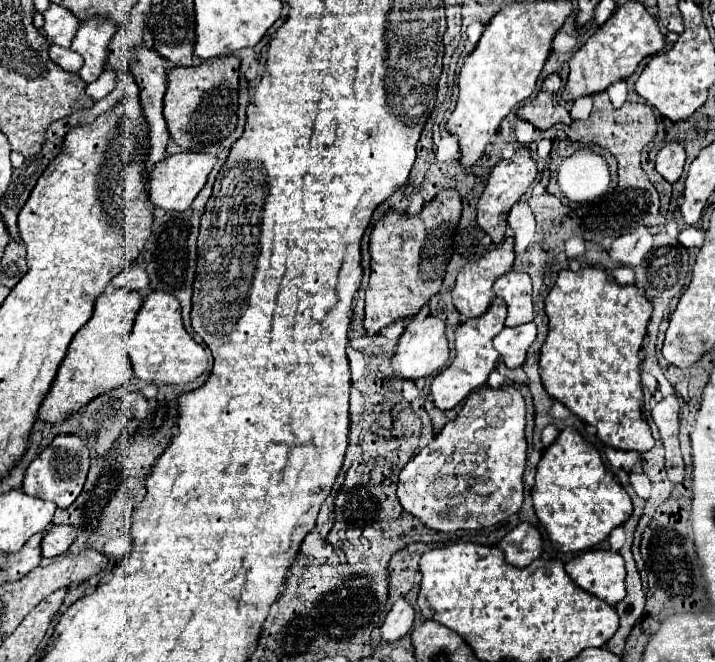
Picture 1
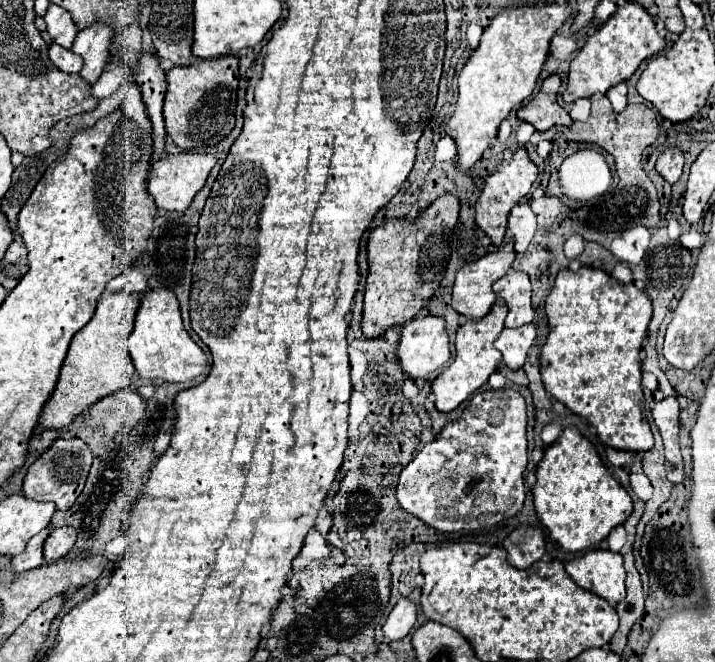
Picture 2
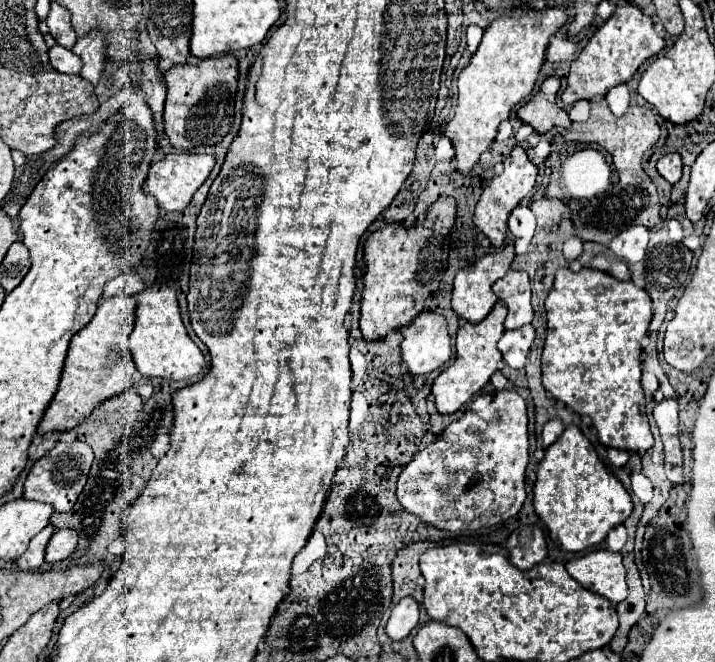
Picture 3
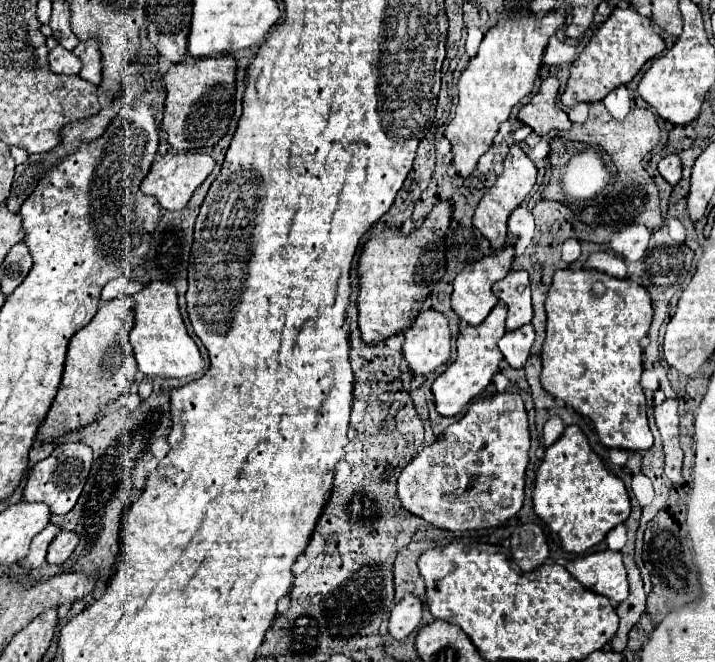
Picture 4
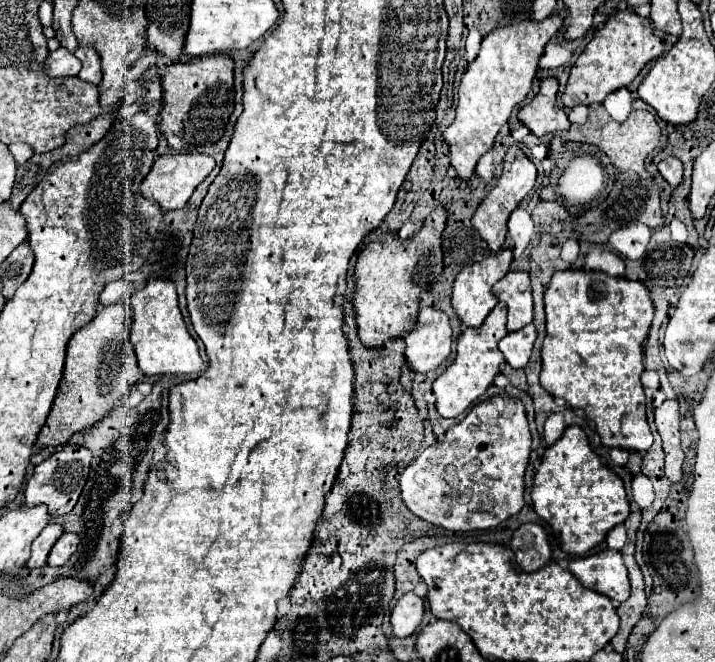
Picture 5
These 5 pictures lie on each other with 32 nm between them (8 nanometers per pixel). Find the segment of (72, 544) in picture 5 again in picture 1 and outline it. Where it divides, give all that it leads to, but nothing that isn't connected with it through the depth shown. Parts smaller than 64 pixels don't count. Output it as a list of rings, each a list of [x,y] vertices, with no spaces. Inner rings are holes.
[[[52,524],[46,532],[46,538],[42,540],[42,556],[44,558],[62,556],[72,546],[74,538],[76,538],[74,526],[56,526],[56,524]]]

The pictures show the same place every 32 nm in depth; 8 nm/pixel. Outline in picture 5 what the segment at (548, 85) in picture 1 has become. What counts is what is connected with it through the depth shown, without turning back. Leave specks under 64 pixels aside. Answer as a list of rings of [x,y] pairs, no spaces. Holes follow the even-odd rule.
[[[546,78],[540,84],[540,92],[518,112],[518,120],[530,128],[534,136],[544,136],[556,130],[568,130],[570,122],[566,112],[558,106],[558,80]]]

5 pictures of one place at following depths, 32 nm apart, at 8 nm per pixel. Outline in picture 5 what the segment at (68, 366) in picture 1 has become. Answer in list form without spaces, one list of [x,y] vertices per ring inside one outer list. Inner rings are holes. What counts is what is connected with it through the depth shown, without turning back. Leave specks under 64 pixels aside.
[[[120,300],[116,304],[102,306],[96,318],[70,338],[60,386],[46,420],[46,448],[64,446],[70,442],[70,436],[98,426],[98,422],[114,410],[116,402],[122,400],[138,382],[140,370],[128,332],[128,302]]]

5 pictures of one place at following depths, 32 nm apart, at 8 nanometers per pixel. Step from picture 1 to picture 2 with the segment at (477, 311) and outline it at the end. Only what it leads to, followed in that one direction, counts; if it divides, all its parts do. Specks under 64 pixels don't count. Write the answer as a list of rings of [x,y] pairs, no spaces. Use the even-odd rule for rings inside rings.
[[[508,240],[496,252],[486,254],[484,258],[462,266],[460,272],[456,274],[454,288],[452,288],[452,308],[458,314],[462,314],[462,316],[466,316],[470,320],[484,318],[490,312],[490,308],[492,308],[492,304],[496,300],[496,294],[492,292],[492,284],[508,272],[508,268],[512,266],[512,262],[514,262],[514,242]]]

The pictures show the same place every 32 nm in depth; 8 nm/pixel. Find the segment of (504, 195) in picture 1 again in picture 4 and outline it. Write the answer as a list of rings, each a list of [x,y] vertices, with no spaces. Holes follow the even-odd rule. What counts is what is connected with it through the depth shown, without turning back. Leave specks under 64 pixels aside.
[[[512,146],[504,158],[504,170],[502,174],[496,178],[494,186],[488,188],[488,192],[484,194],[484,198],[480,200],[472,224],[482,232],[482,236],[490,242],[492,248],[502,248],[504,240],[506,240],[506,232],[508,232],[508,216],[510,212],[528,196],[528,192],[534,188],[536,184],[536,166],[532,164],[532,160],[522,152],[520,146]]]

